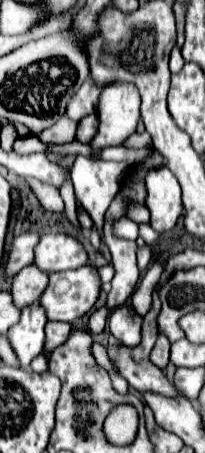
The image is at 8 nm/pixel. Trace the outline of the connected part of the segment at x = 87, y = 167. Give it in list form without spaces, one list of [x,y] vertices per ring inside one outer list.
[[[82,155],[76,157],[72,166],[72,183],[76,191],[76,201],[80,207],[88,211],[94,225],[98,227],[101,237],[101,248],[104,256],[111,264],[110,252],[102,240],[104,213],[108,211],[110,203],[114,201],[122,179],[126,177],[128,165],[126,163],[112,163],[112,161],[94,161]]]

